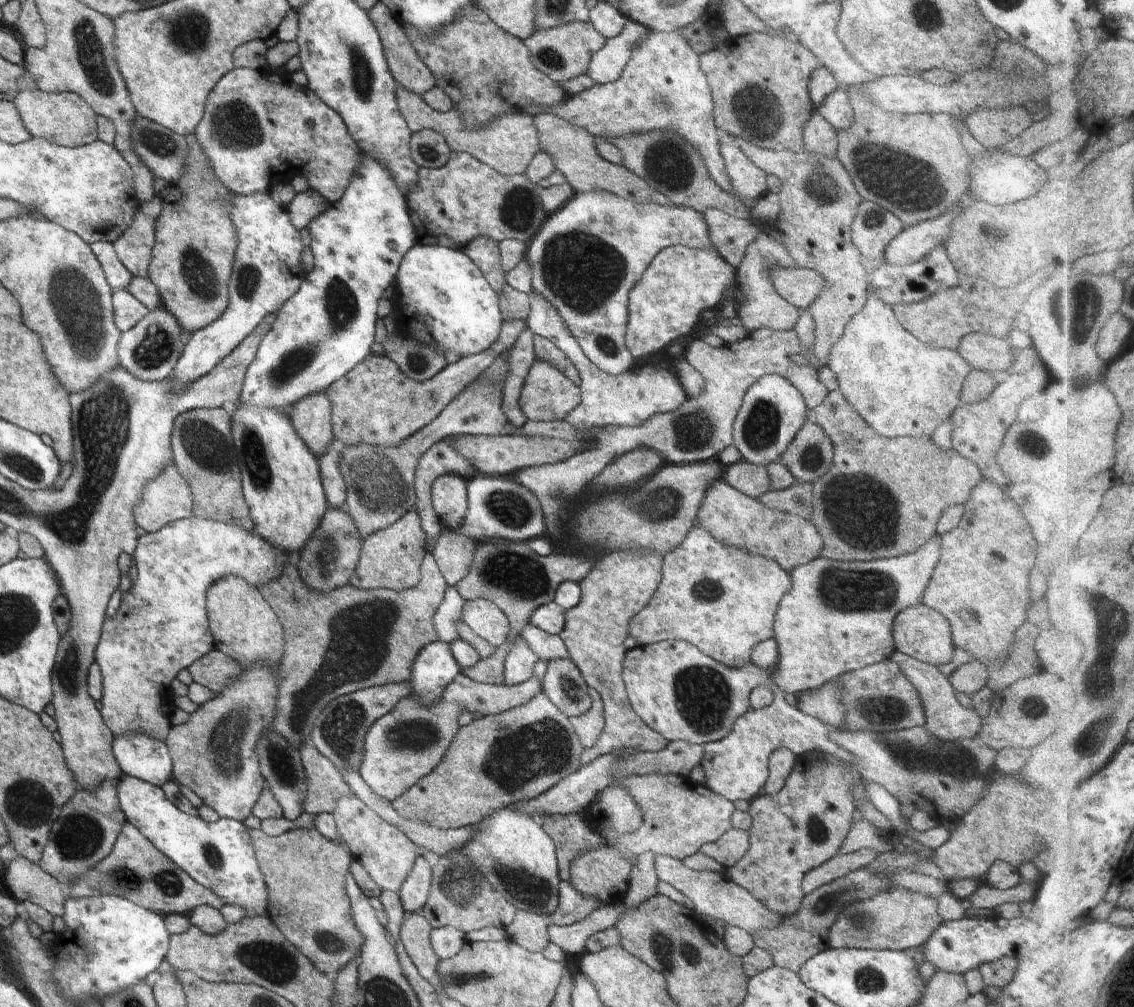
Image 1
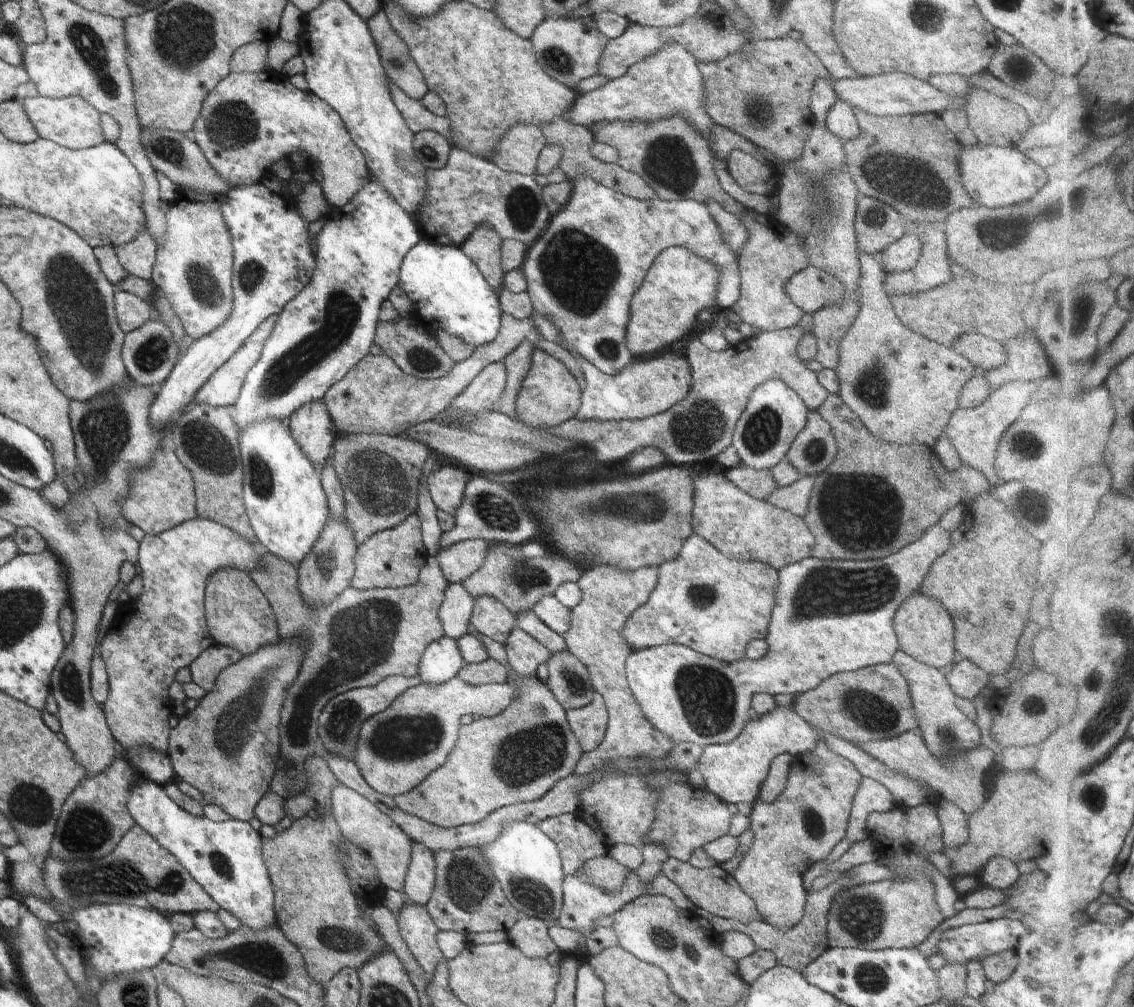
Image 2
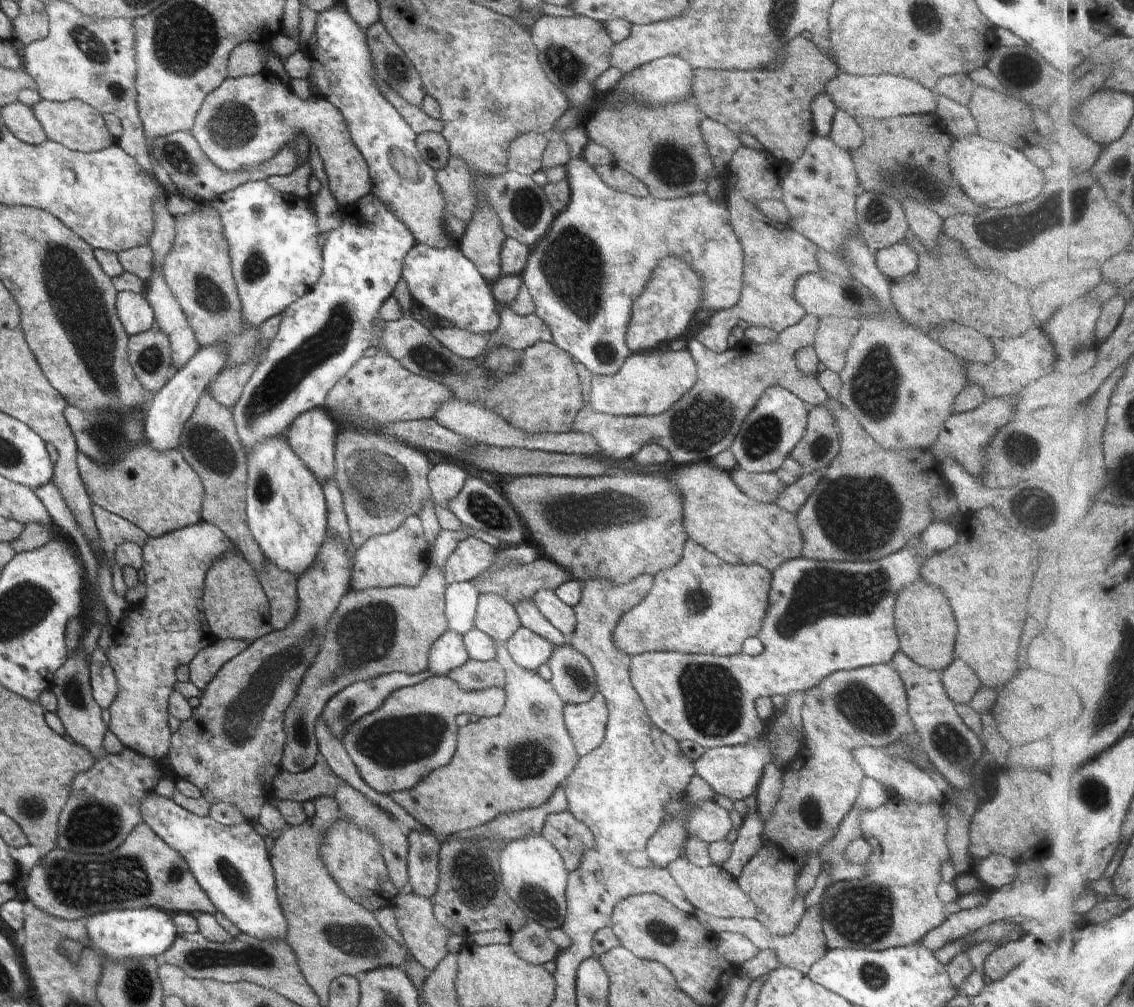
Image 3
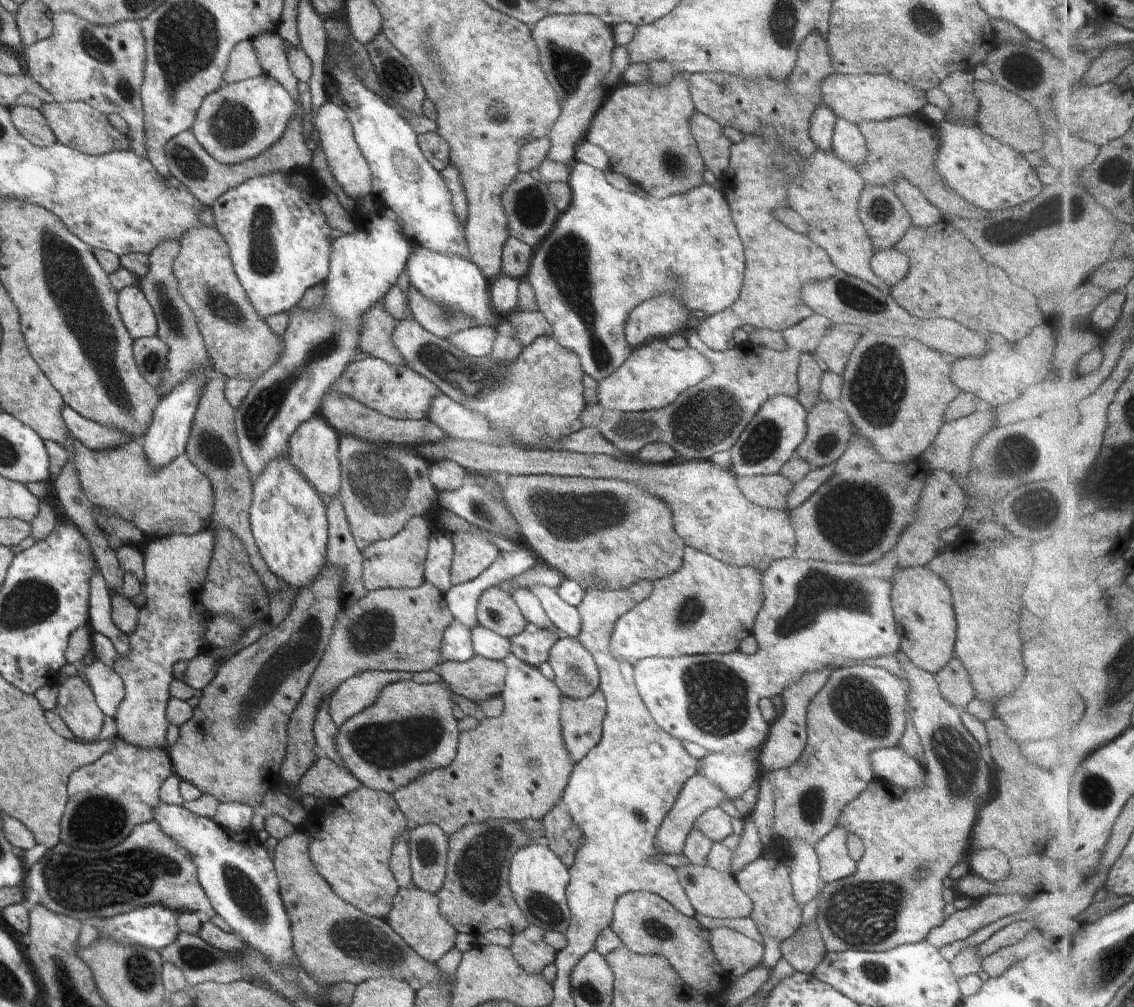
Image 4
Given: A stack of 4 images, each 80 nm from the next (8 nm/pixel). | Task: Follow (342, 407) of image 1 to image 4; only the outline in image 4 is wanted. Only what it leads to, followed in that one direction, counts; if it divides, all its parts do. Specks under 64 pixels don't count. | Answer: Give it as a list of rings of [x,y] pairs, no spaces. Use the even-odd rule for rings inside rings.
[[[516,310],[505,316],[504,319],[513,324],[516,338],[523,348],[532,344],[537,338],[552,337],[553,330],[550,323],[540,311],[524,312]],[[374,357],[348,364],[342,376],[336,379],[334,387],[339,393],[351,396],[387,417],[413,421],[427,418],[432,399],[439,395],[438,387],[433,382],[410,367],[395,367]]]

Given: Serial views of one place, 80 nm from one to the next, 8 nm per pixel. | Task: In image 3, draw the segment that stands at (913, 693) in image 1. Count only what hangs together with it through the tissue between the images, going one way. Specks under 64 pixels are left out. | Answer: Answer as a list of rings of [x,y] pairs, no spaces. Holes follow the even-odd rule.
[[[889,664],[868,665],[849,671],[833,672],[832,674],[825,676],[815,687],[812,687],[806,693],[804,706],[801,710],[801,723],[803,724],[802,730],[805,733],[803,744],[799,753],[796,755],[796,758],[791,760],[789,764],[785,766],[784,772],[782,773],[781,782],[783,783],[783,788],[779,794],[778,802],[774,807],[773,813],[763,822],[763,833],[761,838],[763,846],[758,854],[750,862],[748,862],[746,866],[744,866],[742,874],[740,874],[737,878],[739,887],[744,891],[744,894],[750,896],[753,903],[756,905],[757,913],[755,918],[758,919],[758,922],[764,926],[770,935],[774,937],[783,937],[784,935],[791,935],[796,930],[798,923],[802,920],[803,914],[805,913],[804,897],[797,891],[795,885],[797,870],[801,865],[803,856],[806,853],[817,854],[820,848],[822,848],[824,844],[826,844],[836,834],[840,823],[852,810],[854,803],[859,797],[861,784],[866,776],[863,768],[860,766],[860,763],[856,760],[856,757],[851,753],[851,751],[855,751],[860,747],[876,747],[877,749],[882,749],[896,744],[899,738],[904,736],[904,734],[912,735],[915,732],[915,726],[913,720],[908,714],[907,708],[908,701],[904,683],[902,682],[900,675]]]

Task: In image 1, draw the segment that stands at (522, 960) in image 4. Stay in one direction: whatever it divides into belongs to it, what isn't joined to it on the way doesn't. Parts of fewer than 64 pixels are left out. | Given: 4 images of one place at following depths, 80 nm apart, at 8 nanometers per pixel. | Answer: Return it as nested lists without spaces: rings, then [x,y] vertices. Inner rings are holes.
[[[516,911],[516,916],[505,929],[510,940],[533,953],[542,953],[550,943],[548,916]]]

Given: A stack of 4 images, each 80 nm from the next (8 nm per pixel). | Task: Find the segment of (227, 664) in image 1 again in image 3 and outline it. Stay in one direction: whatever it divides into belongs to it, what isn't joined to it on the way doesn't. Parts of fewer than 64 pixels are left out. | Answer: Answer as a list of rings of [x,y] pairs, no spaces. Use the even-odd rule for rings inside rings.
[[[218,639],[214,644],[200,649],[189,664],[189,681],[204,691],[222,665],[240,654],[248,645],[242,639]]]

